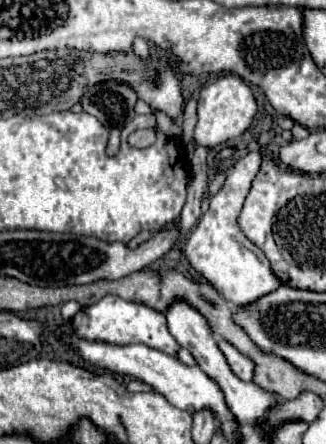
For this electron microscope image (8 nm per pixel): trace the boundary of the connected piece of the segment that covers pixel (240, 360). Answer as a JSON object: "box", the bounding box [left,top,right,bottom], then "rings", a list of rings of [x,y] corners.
{"box":[217,336,255,382],"rings":[[[217,336],[217,344],[219,344],[219,348],[223,350],[223,354],[225,354],[231,370],[233,370],[239,378],[243,378],[245,382],[249,382],[249,380],[253,378],[253,368],[255,368],[253,360],[251,360],[247,354],[243,354],[241,350],[237,350],[237,348],[235,348],[231,342],[227,342],[225,338],[219,338],[219,336]]]}

